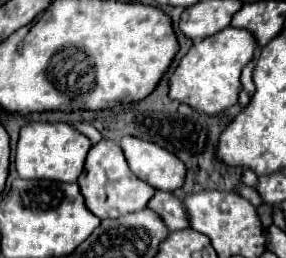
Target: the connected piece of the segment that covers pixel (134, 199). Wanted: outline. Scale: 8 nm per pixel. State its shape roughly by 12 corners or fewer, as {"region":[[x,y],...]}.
{"region":[[99,141],[77,181],[89,211],[117,219],[145,209],[155,189],[121,147]]}

